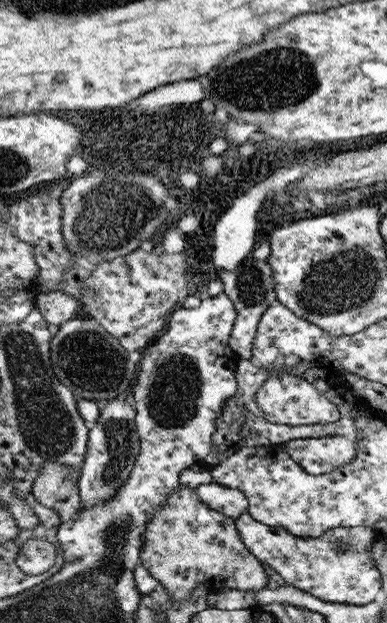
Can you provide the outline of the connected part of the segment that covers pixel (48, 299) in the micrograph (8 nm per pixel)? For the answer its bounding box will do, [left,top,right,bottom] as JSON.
[37,291,79,329]

